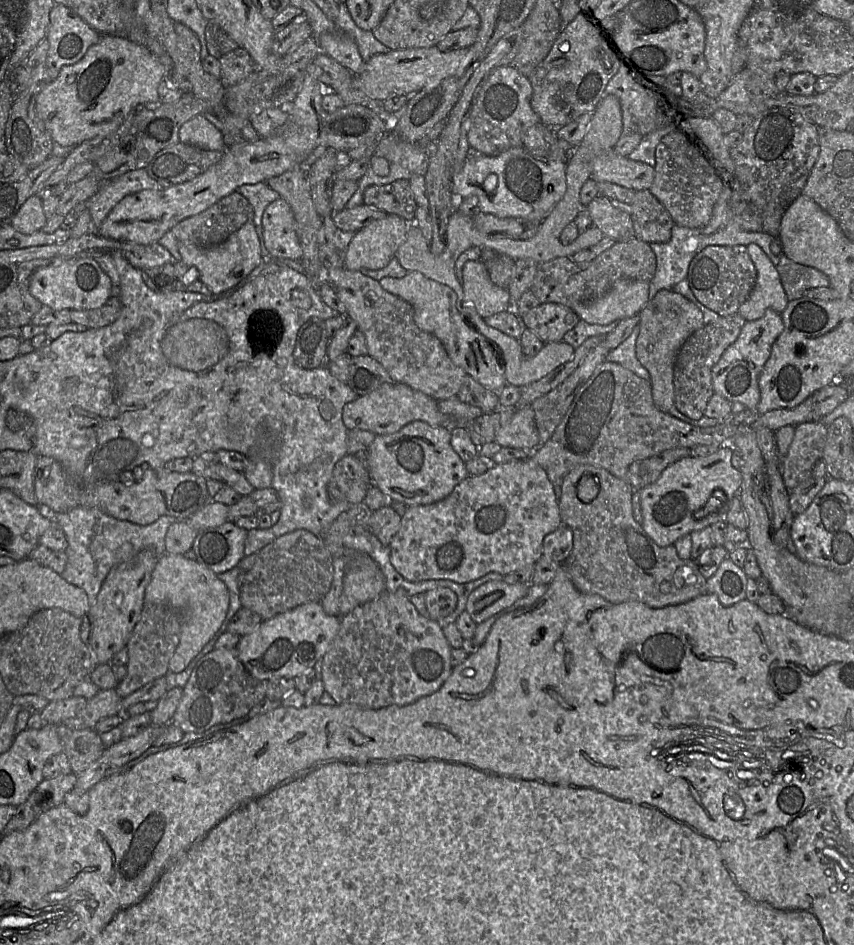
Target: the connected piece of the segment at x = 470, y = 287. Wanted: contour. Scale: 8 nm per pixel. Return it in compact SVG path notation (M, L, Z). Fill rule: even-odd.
M469 260L464 264L463 291L464 301L473 306L483 319L500 312L513 310L508 290L495 285L491 281L485 265L481 261Z

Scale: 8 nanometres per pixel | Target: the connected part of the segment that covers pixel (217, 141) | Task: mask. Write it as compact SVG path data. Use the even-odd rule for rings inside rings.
M197 115L181 126L179 141L210 151L225 150L222 133L203 115Z

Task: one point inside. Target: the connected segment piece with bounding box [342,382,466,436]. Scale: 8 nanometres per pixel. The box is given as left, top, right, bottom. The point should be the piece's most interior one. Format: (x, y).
(386, 410)

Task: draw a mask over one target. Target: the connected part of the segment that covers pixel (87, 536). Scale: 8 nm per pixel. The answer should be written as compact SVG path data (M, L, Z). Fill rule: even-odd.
M78 506L67 512L50 514L52 522L57 522L62 527L68 541L68 546L65 549L67 563L61 576L68 583L82 588L87 594L91 606L95 604L101 585L112 567L131 560L146 549L152 550L159 557L162 556L166 553L165 535L168 527L175 522L184 521L173 516L161 516L149 525L138 525L126 520L116 519L94 506Z

